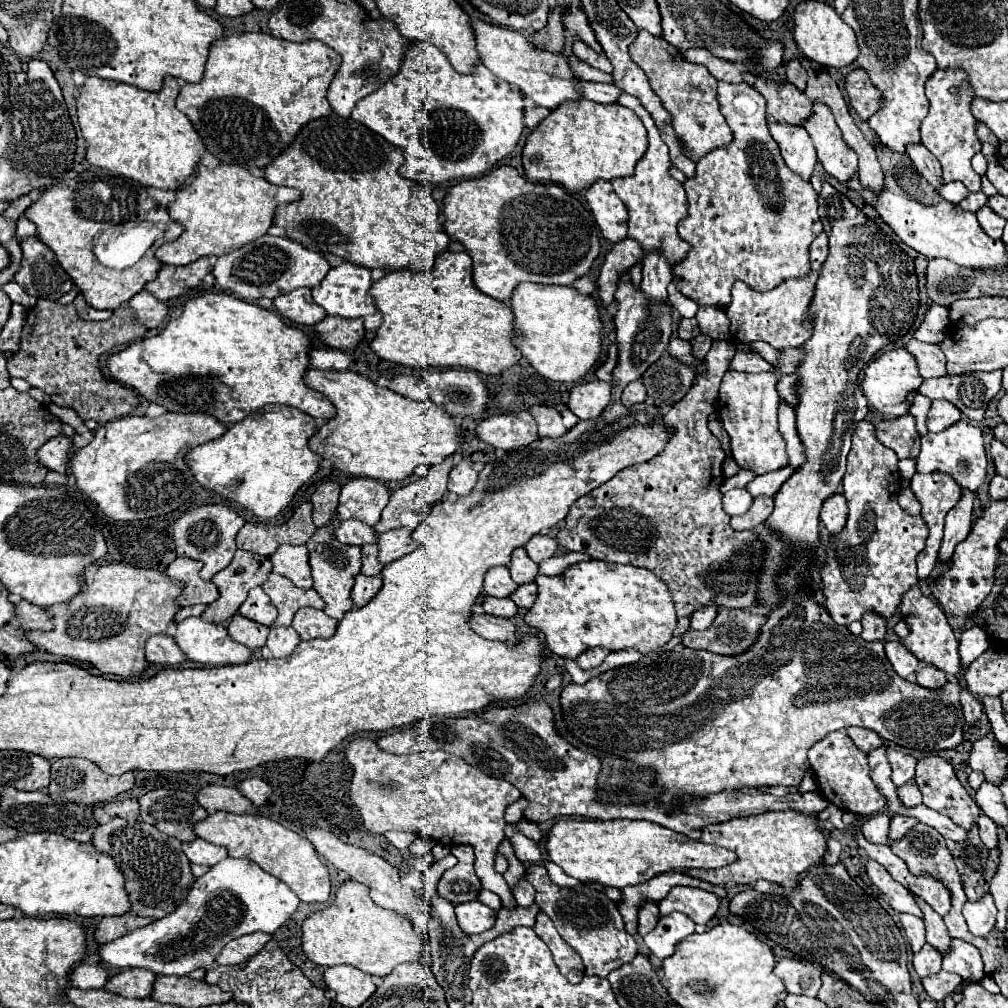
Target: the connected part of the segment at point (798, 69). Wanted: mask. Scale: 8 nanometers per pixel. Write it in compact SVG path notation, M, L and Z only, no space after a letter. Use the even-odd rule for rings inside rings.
M792 59L786 63L786 77L792 85L796 85L800 91L806 89L806 69L798 59Z

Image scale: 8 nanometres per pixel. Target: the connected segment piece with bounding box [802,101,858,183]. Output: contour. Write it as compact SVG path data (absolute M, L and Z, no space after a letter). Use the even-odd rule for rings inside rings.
M814 101L812 117L808 117L802 125L810 133L824 169L840 183L846 183L858 169L858 155L842 141L842 133L828 105L822 105L822 101Z

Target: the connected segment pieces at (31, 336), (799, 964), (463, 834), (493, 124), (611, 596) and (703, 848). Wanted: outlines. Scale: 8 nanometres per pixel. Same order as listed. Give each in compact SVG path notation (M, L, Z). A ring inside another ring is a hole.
M38 299L22 327L20 351L8 359L8 373L46 391L56 405L74 409L84 421L94 419L102 425L132 413L140 401L130 387L104 377L100 357L144 339L146 331L142 323L136 323L132 309L126 305L118 307L108 321L86 321L78 317L72 303L58 305L48 299Z
M784 957L784 959L778 961L774 973L786 983L788 993L816 997L816 993L822 985L820 977L822 977L824 969L818 963Z
M354 739L346 747L346 759L354 769L350 797L354 805L360 809L364 825L372 833L386 833L386 831L408 831L432 837L446 847L454 845L472 845L476 851L476 875L482 881L484 889L494 891L502 899L502 907L516 907L516 901L510 893L508 883L502 875L494 871L494 855L498 853L498 845L504 839L504 811L510 803L520 799L520 791L504 779L488 777L480 769L464 763L460 757L444 753L444 751L422 751L414 755L390 755L378 749L378 745L370 739Z
M412 43L406 51L400 73L382 85L378 91L370 93L356 103L352 119L374 129L378 135L386 137L392 145L400 147L404 153L404 165L400 175L418 183L446 183L454 179L474 179L486 175L498 161L510 155L524 131L524 101L522 93L510 83L494 77L484 65L476 65L472 75L458 73L448 57L432 43Z
M584 561L574 563L564 569L564 573L548 577L538 575L538 599L532 609L524 615L524 621L544 633L546 645L554 655L576 659L580 653L584 653L590 647L606 647L610 651L620 651L626 647L634 647L642 655L648 655L670 641L672 631L676 629L676 611L674 601L668 591L668 585L656 577L654 573L632 567L632 565L618 565L618 563L606 563L606 561Z
M558 821L548 835L546 851L550 861L560 865L568 875L584 883L602 883L606 887L624 889L628 885L640 885L648 879L668 873L668 871L686 871L686 869L720 869L734 863L738 857L734 851L706 845L676 831L670 831L652 821Z

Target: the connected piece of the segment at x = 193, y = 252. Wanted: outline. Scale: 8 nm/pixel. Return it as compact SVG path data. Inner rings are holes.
M218 165L216 169L198 167L192 183L178 191L176 201L168 207L170 217L186 227L186 231L172 243L162 245L156 257L166 265L190 265L206 255L226 255L240 245L246 245L268 233L274 213L280 205L300 199L300 191L292 187L278 187L262 177L254 177L248 169L238 165Z

